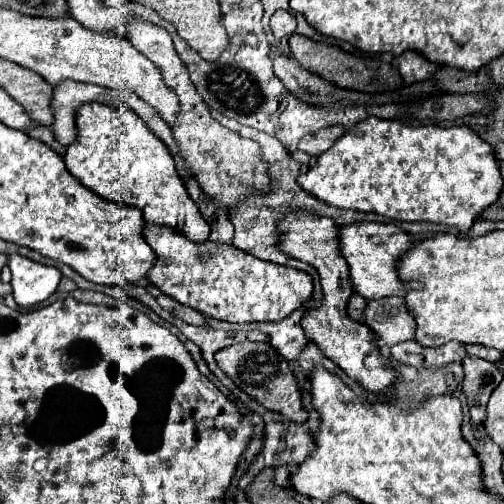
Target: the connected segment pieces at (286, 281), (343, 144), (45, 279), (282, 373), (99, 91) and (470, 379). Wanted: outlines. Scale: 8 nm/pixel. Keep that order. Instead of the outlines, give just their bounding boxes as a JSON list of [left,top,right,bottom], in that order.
[[144,224,312,324],[298,118,502,232],[8,254,62,308],[216,342,308,424],[50,80,126,146],[462,356,502,428]]

